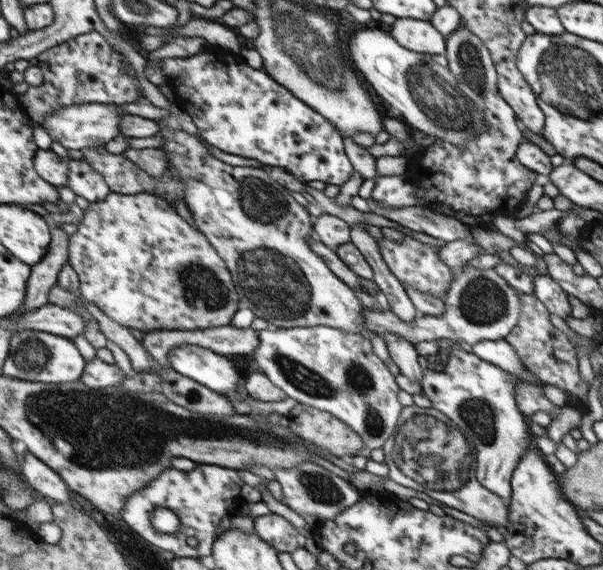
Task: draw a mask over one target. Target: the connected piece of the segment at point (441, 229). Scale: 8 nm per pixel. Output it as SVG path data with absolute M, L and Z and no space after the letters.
M368 198L366 202L376 214L379 213L392 221L398 222L401 226L420 231L420 233L426 233L426 235L431 235L436 237L436 239L452 242L465 237L473 238L471 233L473 227L458 221L455 217L436 213L423 206L386 209L371 198Z

